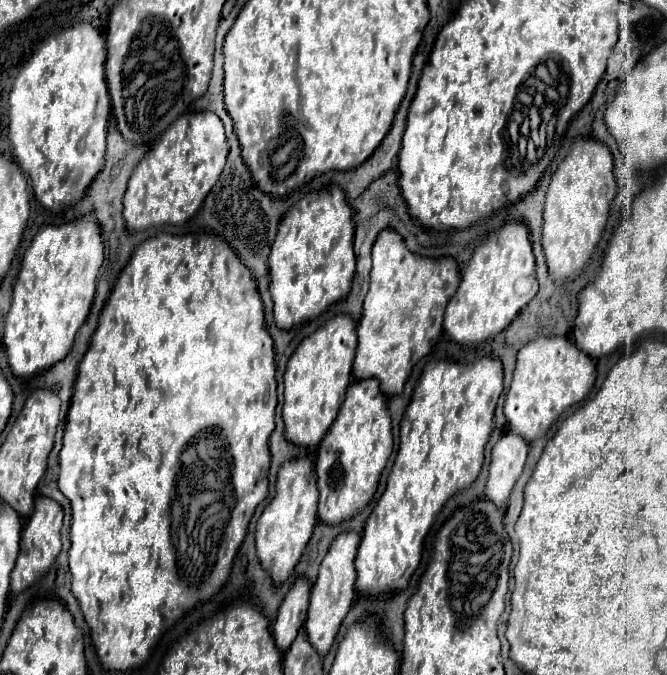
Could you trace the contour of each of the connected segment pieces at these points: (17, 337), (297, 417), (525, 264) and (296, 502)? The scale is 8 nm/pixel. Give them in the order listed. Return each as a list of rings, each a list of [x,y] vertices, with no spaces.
[[[90,214],[39,229],[22,260],[22,270],[12,292],[12,306],[4,318],[4,348],[16,378],[42,374],[68,356],[76,332],[90,312],[102,260],[100,226]]]
[[[340,314],[320,326],[312,336],[304,338],[292,358],[288,360],[284,374],[284,436],[288,442],[318,448],[324,440],[324,432],[332,426],[344,392],[352,382],[352,364],[356,352],[356,322]]]
[[[520,222],[502,226],[492,232],[486,242],[476,246],[470,262],[462,270],[460,288],[450,298],[444,312],[444,332],[460,346],[484,344],[488,338],[500,334],[536,292],[536,262],[528,228]]]
[[[302,456],[284,462],[276,480],[276,496],[266,506],[256,526],[256,556],[274,586],[282,586],[292,576],[318,522],[316,504],[318,488],[312,460],[308,456]]]

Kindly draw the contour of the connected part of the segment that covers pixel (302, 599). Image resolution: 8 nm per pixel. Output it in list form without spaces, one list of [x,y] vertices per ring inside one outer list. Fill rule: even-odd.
[[[298,578],[292,590],[286,594],[278,610],[276,624],[272,628],[272,634],[280,652],[286,652],[292,646],[292,640],[304,628],[308,598],[310,598],[310,584],[304,578]]]

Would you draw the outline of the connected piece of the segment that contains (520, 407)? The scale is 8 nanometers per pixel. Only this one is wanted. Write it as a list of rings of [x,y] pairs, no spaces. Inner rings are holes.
[[[538,338],[528,342],[518,352],[514,380],[504,402],[508,428],[528,442],[542,438],[566,408],[580,404],[588,396],[594,380],[596,366],[592,358],[580,352],[570,338]]]

